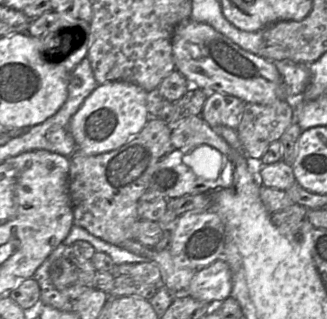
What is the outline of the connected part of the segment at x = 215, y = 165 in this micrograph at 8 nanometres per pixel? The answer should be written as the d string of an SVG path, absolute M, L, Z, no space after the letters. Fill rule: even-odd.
M202 144L185 154L183 163L198 177L216 180L223 169L223 156L214 147Z

